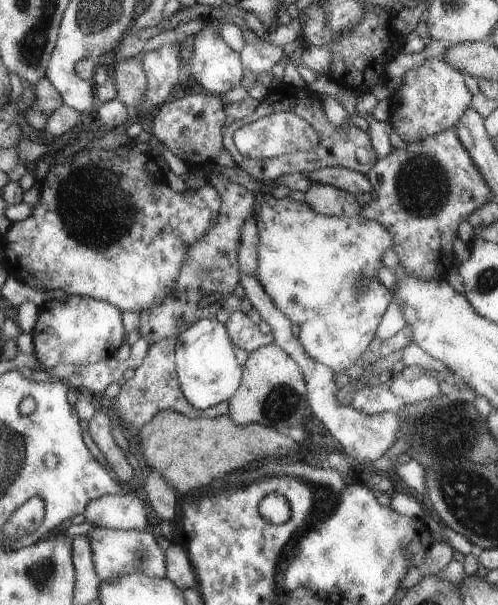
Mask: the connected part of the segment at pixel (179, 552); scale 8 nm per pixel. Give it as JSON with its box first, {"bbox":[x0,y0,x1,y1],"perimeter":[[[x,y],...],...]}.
{"bbox":[164,545,196,588],"perimeter":[[[170,545],[164,552],[164,577],[166,577],[176,588],[185,588],[196,585],[196,578],[189,561],[187,552],[178,545]]]}

